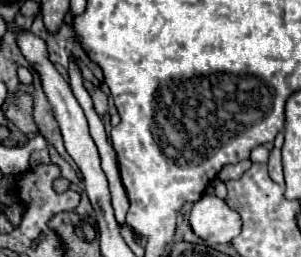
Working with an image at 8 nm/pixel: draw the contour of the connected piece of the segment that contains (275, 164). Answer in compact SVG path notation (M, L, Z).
M273 149L269 155L269 177L283 185L283 169L281 169L281 149Z

